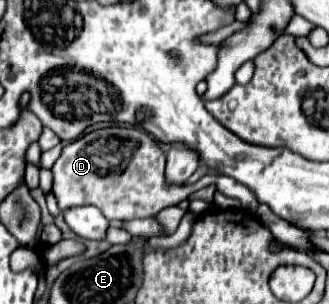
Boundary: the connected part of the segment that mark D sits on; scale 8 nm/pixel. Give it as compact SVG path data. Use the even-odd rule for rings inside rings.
M109 126L93 130L75 142L69 142L63 146L61 156L51 168L53 172L53 194L59 202L59 208L73 208L73 206L97 206L109 220L133 220L133 218L149 218L155 216L159 210L171 204L183 202L191 192L209 186L215 176L207 174L193 186L167 186L165 184L165 152L161 150L161 144L147 132L137 128L121 128L121 126Z

